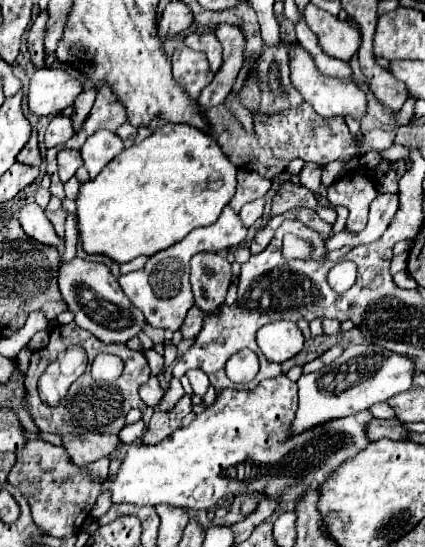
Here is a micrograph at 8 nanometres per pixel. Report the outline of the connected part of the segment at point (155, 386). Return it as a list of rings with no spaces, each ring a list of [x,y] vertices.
[[[152,376],[152,378],[150,378],[146,384],[142,384],[142,388],[140,388],[140,398],[142,398],[150,408],[156,408],[156,406],[160,404],[162,396],[164,396],[164,390],[160,388],[160,382],[158,382],[156,376]]]

